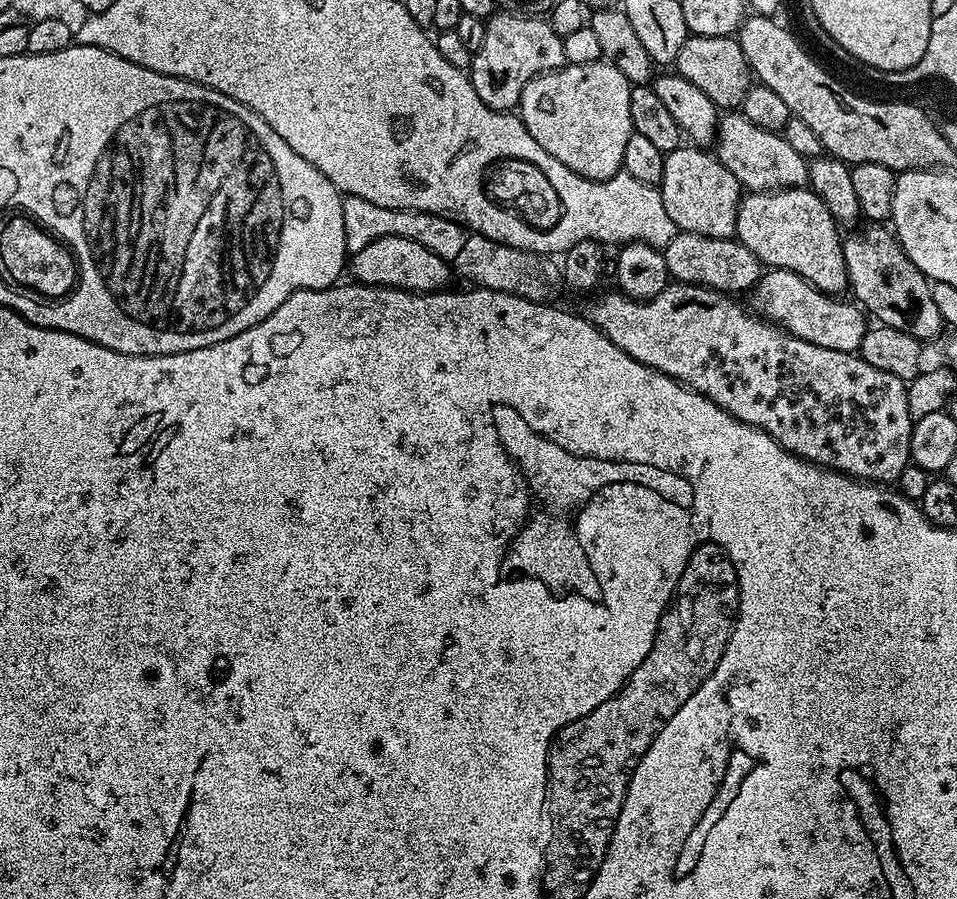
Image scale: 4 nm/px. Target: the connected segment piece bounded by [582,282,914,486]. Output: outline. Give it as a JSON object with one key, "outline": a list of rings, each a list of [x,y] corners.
{"outline":[[[670,282],[670,283],[669,283],[669,284],[668,284],[668,285],[666,285],[666,287],[665,287],[665,288],[664,288],[664,289],[663,289],[663,290],[662,290],[662,294],[658,294],[658,295],[657,295],[657,296],[655,296],[655,297],[654,297],[654,298],[650,298],[650,299],[649,299],[649,300],[631,300],[631,298],[629,298],[629,296],[625,296],[625,295],[624,295],[624,293],[623,293],[623,292],[621,292],[621,291],[619,291],[619,290],[611,290],[611,291],[612,291],[612,292],[604,292],[604,291],[601,291],[601,292],[600,292],[600,293],[599,293],[599,294],[596,294],[596,295],[600,295],[600,294],[601,294],[601,296],[596,296],[596,297],[594,297],[594,298],[593,298],[593,300],[592,300],[592,301],[590,301],[590,302],[589,302],[589,304],[588,304],[588,305],[586,305],[586,306],[585,306],[585,308],[584,308],[584,309],[582,309],[582,315],[583,315],[583,317],[584,317],[584,319],[585,319],[585,320],[588,320],[588,321],[589,321],[589,322],[591,322],[591,323],[592,323],[592,324],[593,324],[593,325],[594,325],[594,326],[595,326],[595,327],[596,327],[596,328],[597,328],[597,330],[599,330],[599,331],[600,331],[600,332],[602,332],[602,333],[603,333],[603,334],[604,334],[604,336],[605,336],[605,337],[606,337],[606,338],[610,338],[610,342],[614,342],[614,346],[618,346],[618,350],[626,350],[626,354],[630,354],[630,358],[634,358],[634,359],[635,359],[635,360],[637,360],[637,361],[638,361],[638,362],[642,362],[642,366],[650,366],[650,367],[651,367],[651,368],[653,368],[653,369],[654,369],[654,370],[658,370],[658,371],[659,371],[659,372],[661,372],[661,373],[662,373],[662,374],[666,374],[666,375],[667,375],[667,376],[669,376],[669,377],[670,377],[670,378],[671,378],[671,379],[672,379],[672,380],[676,380],[676,381],[677,381],[677,382],[678,382],[678,383],[680,383],[680,384],[685,384],[685,385],[686,385],[686,386],[687,386],[687,388],[692,388],[692,389],[693,389],[693,390],[695,390],[695,392],[697,392],[697,393],[698,393],[698,394],[702,394],[702,395],[703,395],[703,396],[705,396],[705,397],[706,397],[706,398],[710,398],[710,399],[711,399],[711,400],[713,400],[713,402],[714,402],[714,403],[715,403],[715,404],[717,404],[717,405],[718,405],[718,406],[722,406],[722,407],[723,407],[723,408],[724,408],[724,409],[725,409],[725,410],[726,410],[726,411],[727,411],[727,412],[728,412],[728,413],[729,413],[729,414],[731,414],[731,415],[732,415],[732,416],[733,416],[733,417],[734,417],[734,418],[738,418],[738,419],[739,419],[739,420],[741,420],[741,421],[742,421],[742,423],[744,423],[744,424],[749,424],[749,425],[750,425],[750,426],[754,426],[754,427],[755,427],[755,428],[761,428],[761,429],[762,429],[762,430],[763,430],[763,431],[764,431],[764,432],[769,432],[769,433],[770,433],[770,434],[771,434],[771,435],[772,435],[772,437],[774,437],[774,439],[776,439],[776,440],[777,440],[777,442],[779,442],[779,443],[780,443],[780,445],[781,445],[781,446],[783,446],[783,447],[784,447],[784,449],[785,449],[785,450],[787,450],[787,451],[788,451],[788,452],[791,452],[791,453],[792,453],[792,455],[793,455],[793,456],[799,456],[799,457],[800,457],[800,459],[802,459],[802,460],[808,460],[808,461],[809,461],[809,462],[810,462],[810,463],[812,463],[812,464],[818,464],[818,465],[820,465],[820,467],[822,467],[822,468],[831,468],[831,469],[832,469],[832,471],[833,471],[833,472],[847,472],[847,473],[848,473],[848,475],[849,475],[849,476],[855,476],[855,477],[856,477],[856,479],[857,479],[857,480],[863,480],[863,481],[865,481],[865,482],[875,482],[875,483],[877,483],[877,484],[879,484],[879,485],[881,485],[881,486],[888,486],[888,485],[891,485],[891,484],[892,484],[892,483],[893,483],[893,482],[894,482],[894,481],[896,481],[896,480],[897,480],[897,479],[898,479],[898,477],[899,477],[899,476],[900,476],[900,475],[901,475],[901,474],[902,474],[902,470],[903,470],[903,469],[904,469],[904,468],[905,468],[905,467],[906,467],[906,466],[907,466],[907,464],[909,464],[909,463],[910,463],[910,438],[911,438],[911,437],[912,437],[912,425],[913,425],[913,423],[914,423],[914,421],[913,421],[913,419],[912,419],[912,415],[910,415],[910,414],[909,414],[909,412],[908,412],[908,407],[907,407],[907,406],[906,406],[906,394],[907,394],[907,393],[908,393],[908,385],[907,385],[907,383],[905,383],[905,381],[902,381],[902,380],[899,380],[899,378],[897,378],[897,376],[895,376],[895,375],[894,375],[894,374],[886,374],[886,370],[878,370],[878,366],[870,366],[870,362],[866,362],[866,361],[865,361],[865,360],[863,360],[863,358],[861,358],[861,357],[860,357],[860,356],[859,356],[859,355],[858,355],[858,354],[857,354],[857,353],[856,353],[856,352],[843,352],[843,351],[842,351],[842,350],[826,350],[826,346],[814,346],[814,345],[813,345],[813,344],[811,344],[811,343],[810,343],[810,342],[804,342],[804,341],[803,341],[803,340],[802,340],[802,338],[798,338],[798,337],[797,337],[797,336],[792,336],[792,335],[790,335],[790,333],[788,333],[788,332],[786,332],[786,331],[784,331],[784,329],[783,329],[783,328],[778,328],[778,327],[776,327],[776,325],[774,325],[774,324],[770,324],[770,323],[767,323],[767,322],[765,322],[765,321],[764,321],[764,320],[763,320],[763,319],[761,319],[761,317],[759,317],[759,316],[757,316],[757,315],[755,315],[755,314],[753,314],[753,313],[752,313],[752,312],[751,312],[751,311],[748,311],[748,310],[746,310],[746,308],[745,308],[745,312],[744,312],[744,308],[743,308],[743,306],[742,306],[742,305],[740,305],[740,304],[739,304],[739,302],[738,302],[738,301],[736,301],[736,300],[739,300],[739,299],[736,299],[736,298],[733,298],[733,297],[732,297],[732,296],[731,296],[731,295],[729,295],[729,293],[727,293],[727,292],[720,292],[720,291],[716,291],[716,290],[714,290],[714,289],[712,289],[712,288],[706,288],[706,287],[704,287],[704,286],[702,286],[702,285],[696,285],[696,284],[682,284],[682,283],[677,283],[677,282]]]}

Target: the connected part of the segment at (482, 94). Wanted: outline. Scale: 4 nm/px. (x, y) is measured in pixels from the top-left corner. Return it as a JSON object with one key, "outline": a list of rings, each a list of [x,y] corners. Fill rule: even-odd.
{"outline":[[[500,10],[487,17],[486,38],[482,41],[482,46],[472,53],[470,75],[474,90],[478,90],[478,98],[482,98],[482,102],[486,102],[488,108],[499,112],[512,112],[519,105],[522,90],[526,90],[526,82],[530,82],[544,72],[554,72],[558,68],[563,68],[567,63],[564,37],[554,31],[547,19],[536,14]]]}

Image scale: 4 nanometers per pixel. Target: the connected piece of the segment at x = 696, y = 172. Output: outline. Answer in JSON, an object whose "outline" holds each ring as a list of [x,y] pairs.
{"outline":[[[681,146],[667,153],[658,187],[662,206],[666,206],[677,230],[706,238],[735,237],[742,187],[716,154],[700,146]]]}

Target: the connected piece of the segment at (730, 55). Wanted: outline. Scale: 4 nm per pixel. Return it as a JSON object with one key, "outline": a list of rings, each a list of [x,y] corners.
{"outline":[[[689,35],[678,54],[674,68],[682,78],[694,82],[694,86],[698,86],[698,90],[702,90],[702,94],[713,100],[720,110],[739,109],[754,83],[752,70],[742,54],[739,39],[730,36],[710,38]]]}

